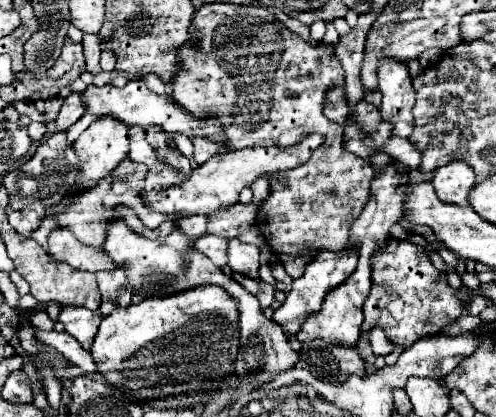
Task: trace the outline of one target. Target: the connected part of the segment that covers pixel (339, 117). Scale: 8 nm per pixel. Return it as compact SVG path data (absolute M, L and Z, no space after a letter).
M333 88L327 92L325 98L325 116L333 122L337 122L339 126L347 124L347 116L349 116L349 108L347 108L347 100L343 94L343 88Z

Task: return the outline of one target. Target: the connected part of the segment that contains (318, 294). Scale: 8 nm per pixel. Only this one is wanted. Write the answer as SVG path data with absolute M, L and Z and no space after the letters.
M321 250L321 252L317 252L313 256L313 260L307 264L305 274L301 278L293 280L293 288L287 294L285 302L273 312L273 322L283 326L287 336L297 336L299 328L303 326L303 320L307 320L307 316L319 312L327 292L337 288L339 284L343 284L343 280L347 280L353 274L355 266L357 266L357 254L353 250L351 252L347 252L347 250L341 250L341 252Z

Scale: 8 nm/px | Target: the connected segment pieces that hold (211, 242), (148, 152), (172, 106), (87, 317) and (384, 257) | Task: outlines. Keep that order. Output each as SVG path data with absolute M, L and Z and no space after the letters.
M203 234L201 238L195 240L195 248L199 252L203 252L215 266L223 268L227 264L227 256L225 256L225 248L227 248L227 240L221 236L213 236L213 234Z
M145 140L131 142L129 158L131 158L133 162L143 162L143 164L147 164L147 166L149 166L149 172L153 172L153 174L159 174L163 168L167 168L165 162L159 162L159 160L155 158L153 148L151 148Z
M131 80L131 82L129 82L127 86L123 86L123 88L115 88L115 86L109 86L109 84L107 84L107 86L101 86L101 88L99 88L99 86L87 86L81 96L83 96L83 104L85 104L87 112L69 128L69 142L71 142L71 144L81 136L81 132L83 132L95 118L105 116L105 114L115 116L115 118L127 122L127 126L139 124L139 126L147 128L147 126L155 126L155 124L157 124L157 126L165 128L169 134L181 132L181 134L185 134L185 136L189 136L189 138L193 138L193 136L205 136L205 138L209 138L209 140L213 140L213 142L223 142L223 140L225 140L223 128L221 128L221 124L219 124L217 120L211 120L211 118L207 118L207 120L197 120L197 118L195 118L193 114L189 114L185 108L177 106L173 98L163 98L163 96L157 96L155 92L151 92L151 90L143 84L143 80Z
M63 306L59 314L59 322L63 322L65 330L77 338L77 342L89 350L93 344L93 336L101 324L101 316L87 310L87 308L73 308L73 306Z
M389 238L387 250L371 258L371 268L373 288L367 302L363 304L363 332L369 332L373 326L381 326L393 344L407 348L421 336L429 336L453 324L463 314L465 302L455 298L455 290L447 284L447 274L439 272L431 264L423 246L417 246L409 240Z

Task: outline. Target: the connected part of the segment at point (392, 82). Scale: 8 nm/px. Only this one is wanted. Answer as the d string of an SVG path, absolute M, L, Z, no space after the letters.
M383 58L379 60L377 72L379 72L379 90L383 94L381 116L383 120L393 122L393 134L407 138L413 132L411 108L415 104L415 88L411 84L407 64Z

